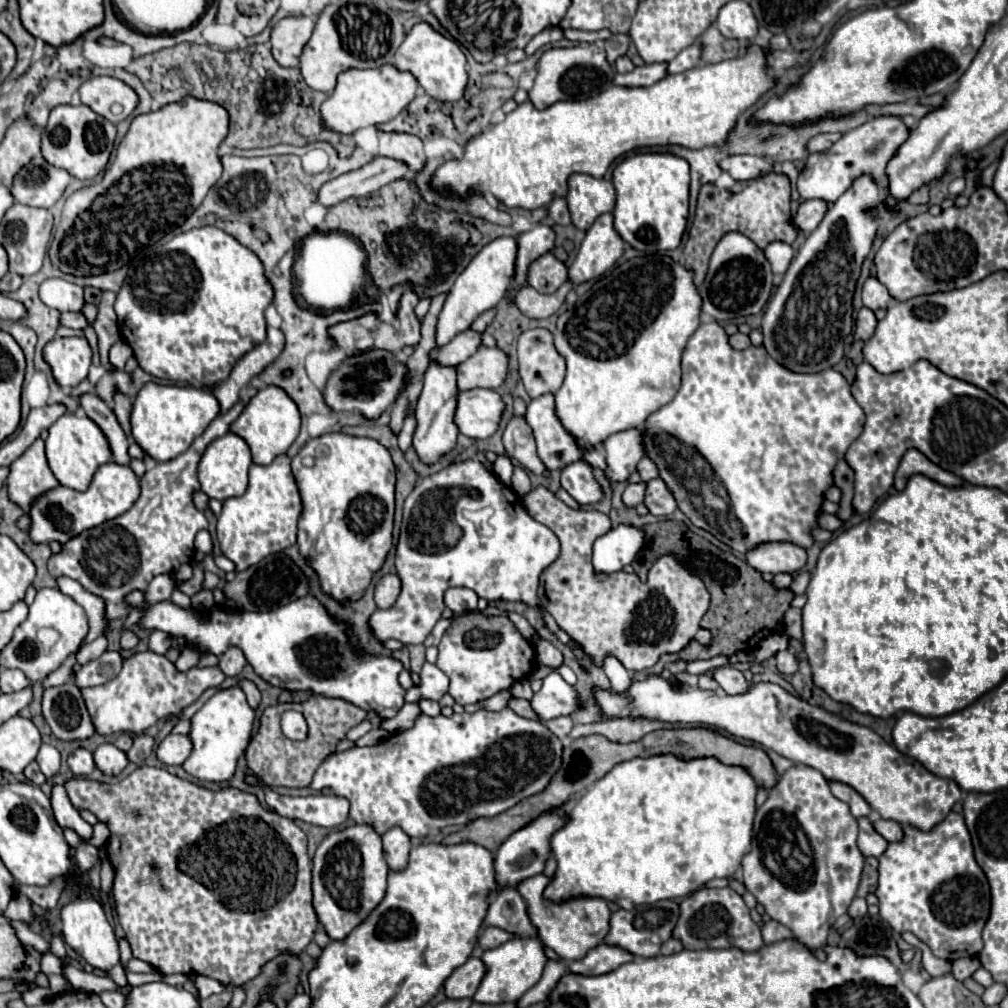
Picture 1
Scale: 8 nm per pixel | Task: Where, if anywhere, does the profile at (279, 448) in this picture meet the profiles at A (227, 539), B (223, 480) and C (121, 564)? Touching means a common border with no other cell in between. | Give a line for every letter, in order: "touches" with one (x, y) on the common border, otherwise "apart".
A: touches (271, 462)
B: touches (245, 443)
C: touches (242, 409)

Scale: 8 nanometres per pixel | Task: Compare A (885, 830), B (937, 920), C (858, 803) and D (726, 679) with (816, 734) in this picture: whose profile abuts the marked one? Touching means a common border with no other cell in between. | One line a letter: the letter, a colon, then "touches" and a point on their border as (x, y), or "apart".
A: touches (888, 819)
B: touches (925, 829)
C: touches (857, 793)
D: touches (736, 695)

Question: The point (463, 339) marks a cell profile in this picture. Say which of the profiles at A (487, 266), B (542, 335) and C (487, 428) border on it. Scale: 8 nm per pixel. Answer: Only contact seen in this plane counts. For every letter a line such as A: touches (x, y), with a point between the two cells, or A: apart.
A: touches (453, 338)
B: apart
C: apart

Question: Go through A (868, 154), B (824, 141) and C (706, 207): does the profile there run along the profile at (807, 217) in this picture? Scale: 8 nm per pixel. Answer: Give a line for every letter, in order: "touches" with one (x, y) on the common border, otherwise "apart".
A: touches (817, 198)
B: apart
C: touches (792, 225)

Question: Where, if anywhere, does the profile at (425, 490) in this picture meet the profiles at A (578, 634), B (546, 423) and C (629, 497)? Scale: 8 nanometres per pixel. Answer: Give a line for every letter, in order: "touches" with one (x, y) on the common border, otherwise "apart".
A: touches (544, 572)
B: apart
C: apart

